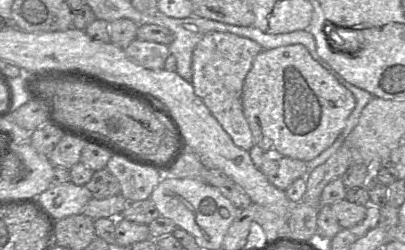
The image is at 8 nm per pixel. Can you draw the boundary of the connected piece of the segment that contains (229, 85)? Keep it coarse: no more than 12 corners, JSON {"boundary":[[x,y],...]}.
{"boundary":[[209,32],[192,55],[192,85],[235,145],[255,144],[244,80],[262,47]]}

